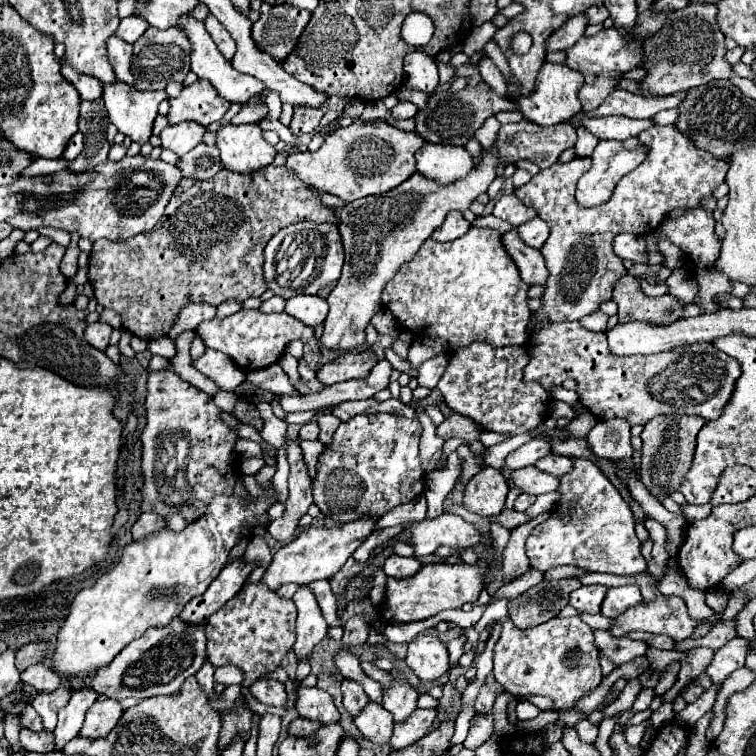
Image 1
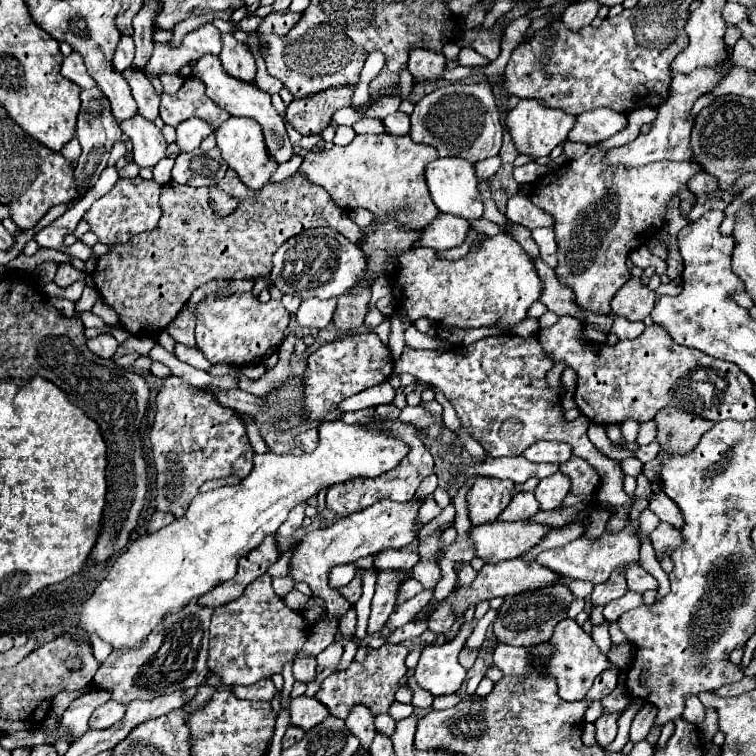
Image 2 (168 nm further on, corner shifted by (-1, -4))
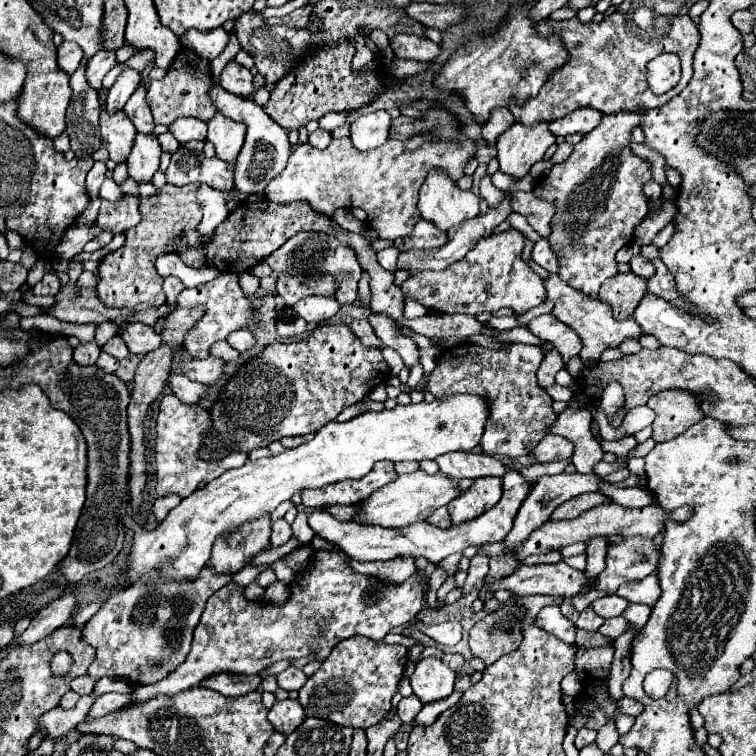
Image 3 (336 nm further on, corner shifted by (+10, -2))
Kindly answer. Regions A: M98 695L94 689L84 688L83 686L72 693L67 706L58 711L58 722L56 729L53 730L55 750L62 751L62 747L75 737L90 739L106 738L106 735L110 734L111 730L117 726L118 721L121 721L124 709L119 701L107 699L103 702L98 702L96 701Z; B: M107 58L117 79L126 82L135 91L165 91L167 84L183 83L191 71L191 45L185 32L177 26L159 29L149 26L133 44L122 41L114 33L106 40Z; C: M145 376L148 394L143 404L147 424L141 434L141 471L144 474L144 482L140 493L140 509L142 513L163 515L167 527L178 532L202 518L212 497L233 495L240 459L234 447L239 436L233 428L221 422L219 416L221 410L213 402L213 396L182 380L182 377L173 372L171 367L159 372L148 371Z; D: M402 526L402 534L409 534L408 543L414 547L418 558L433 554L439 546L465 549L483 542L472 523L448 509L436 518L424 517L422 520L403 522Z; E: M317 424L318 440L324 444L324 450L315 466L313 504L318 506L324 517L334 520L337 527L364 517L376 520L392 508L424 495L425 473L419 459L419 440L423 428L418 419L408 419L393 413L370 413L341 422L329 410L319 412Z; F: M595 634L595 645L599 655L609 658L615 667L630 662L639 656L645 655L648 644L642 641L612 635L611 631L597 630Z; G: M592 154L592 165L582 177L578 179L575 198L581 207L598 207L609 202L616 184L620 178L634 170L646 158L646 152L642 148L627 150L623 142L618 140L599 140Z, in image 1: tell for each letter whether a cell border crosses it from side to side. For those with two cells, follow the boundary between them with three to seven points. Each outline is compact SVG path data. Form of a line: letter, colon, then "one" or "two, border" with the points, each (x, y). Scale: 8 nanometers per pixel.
A: two, border (97, 701), (85, 712), (81, 728), (76, 734), (77, 736)
B: two, border (133, 45), (130, 57), (130, 72), (133, 77), (134, 87)
C: one
D: one
E: two, border (341, 422), (333, 431), (330, 441), (324, 445)
F: one
G: one

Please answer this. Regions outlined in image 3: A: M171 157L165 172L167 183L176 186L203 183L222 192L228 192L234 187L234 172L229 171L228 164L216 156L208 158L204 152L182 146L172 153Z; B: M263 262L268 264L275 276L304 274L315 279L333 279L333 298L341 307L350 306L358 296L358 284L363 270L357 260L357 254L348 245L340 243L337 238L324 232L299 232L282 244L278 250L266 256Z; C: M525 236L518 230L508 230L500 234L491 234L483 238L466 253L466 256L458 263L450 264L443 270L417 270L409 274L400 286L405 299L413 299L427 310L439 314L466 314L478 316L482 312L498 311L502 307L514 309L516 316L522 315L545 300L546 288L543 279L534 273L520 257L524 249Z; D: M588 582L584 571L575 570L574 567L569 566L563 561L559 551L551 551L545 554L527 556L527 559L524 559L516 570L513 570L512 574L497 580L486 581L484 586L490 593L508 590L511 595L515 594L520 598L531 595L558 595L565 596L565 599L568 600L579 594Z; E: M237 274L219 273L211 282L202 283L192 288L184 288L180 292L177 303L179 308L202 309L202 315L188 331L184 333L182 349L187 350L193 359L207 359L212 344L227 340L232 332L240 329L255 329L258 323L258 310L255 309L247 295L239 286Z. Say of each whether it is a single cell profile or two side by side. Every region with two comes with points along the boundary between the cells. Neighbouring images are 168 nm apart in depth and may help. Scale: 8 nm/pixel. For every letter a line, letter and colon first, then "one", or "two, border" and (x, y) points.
A: one
B: one
C: one
D: two, border (562, 561), (534, 564), (522, 562)
E: one

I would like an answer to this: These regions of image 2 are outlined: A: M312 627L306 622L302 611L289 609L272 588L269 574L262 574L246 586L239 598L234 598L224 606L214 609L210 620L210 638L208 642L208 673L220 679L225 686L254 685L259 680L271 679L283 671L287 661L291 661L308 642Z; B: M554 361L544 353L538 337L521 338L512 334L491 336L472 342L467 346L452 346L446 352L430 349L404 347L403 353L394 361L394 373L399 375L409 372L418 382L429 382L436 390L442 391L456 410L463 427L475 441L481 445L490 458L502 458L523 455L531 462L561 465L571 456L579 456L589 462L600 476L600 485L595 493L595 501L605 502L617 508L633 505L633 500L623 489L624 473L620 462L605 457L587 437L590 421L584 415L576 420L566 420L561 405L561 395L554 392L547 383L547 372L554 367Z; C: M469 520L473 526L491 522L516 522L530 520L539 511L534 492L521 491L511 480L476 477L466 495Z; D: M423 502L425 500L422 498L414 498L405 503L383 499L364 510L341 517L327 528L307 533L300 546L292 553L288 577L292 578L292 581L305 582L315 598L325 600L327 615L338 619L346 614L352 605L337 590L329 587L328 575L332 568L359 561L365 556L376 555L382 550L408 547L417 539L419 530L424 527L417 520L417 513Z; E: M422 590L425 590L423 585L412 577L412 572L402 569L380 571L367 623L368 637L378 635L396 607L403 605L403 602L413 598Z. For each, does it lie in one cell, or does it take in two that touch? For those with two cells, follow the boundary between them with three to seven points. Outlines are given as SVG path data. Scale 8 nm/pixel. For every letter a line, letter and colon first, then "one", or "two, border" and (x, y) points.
A: one
B: two, border (522, 454), (534, 441), (554, 439), (565, 441), (571, 447), (573, 454)
C: two, border (517, 487), (510, 501), (498, 514), (498, 520)
D: one
E: two, border (411, 577), (405, 579), (398, 586), (398, 594), (395, 599), (396, 606)

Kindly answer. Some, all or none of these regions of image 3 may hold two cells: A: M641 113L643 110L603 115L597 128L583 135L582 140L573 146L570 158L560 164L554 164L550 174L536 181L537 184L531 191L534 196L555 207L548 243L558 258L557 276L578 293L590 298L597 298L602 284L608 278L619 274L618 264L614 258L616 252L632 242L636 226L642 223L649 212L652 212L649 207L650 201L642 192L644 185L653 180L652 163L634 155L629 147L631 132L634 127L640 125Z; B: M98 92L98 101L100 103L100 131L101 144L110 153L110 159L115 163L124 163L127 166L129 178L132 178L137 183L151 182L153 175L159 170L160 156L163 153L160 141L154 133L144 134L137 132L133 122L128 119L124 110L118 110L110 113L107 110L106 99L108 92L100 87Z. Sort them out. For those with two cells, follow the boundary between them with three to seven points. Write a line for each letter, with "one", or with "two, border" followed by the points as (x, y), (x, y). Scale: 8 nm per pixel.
A: one
B: two, border (136, 130), (131, 146), (125, 161)

